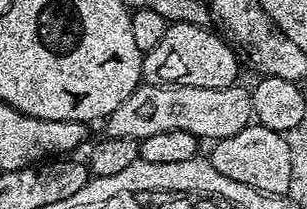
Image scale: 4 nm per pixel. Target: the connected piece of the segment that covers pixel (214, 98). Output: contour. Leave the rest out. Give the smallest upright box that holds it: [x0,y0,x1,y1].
[102,83,254,143]

